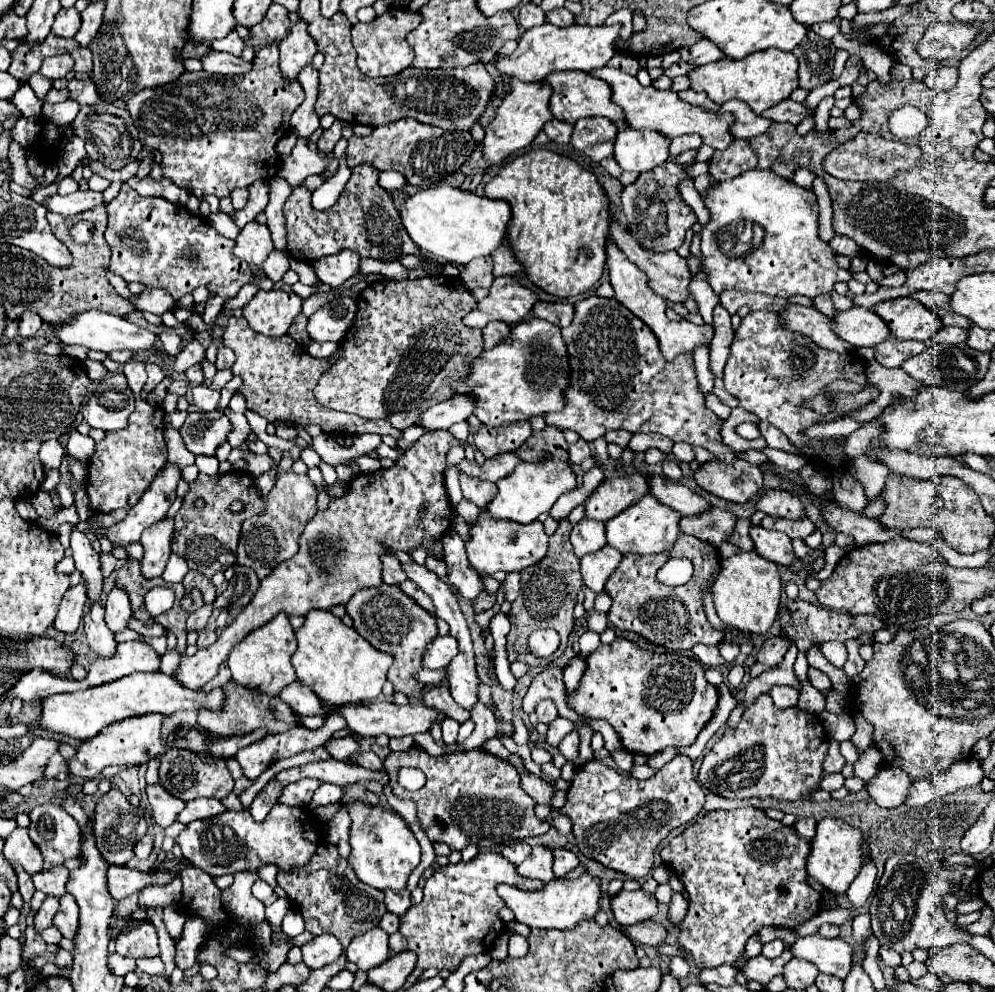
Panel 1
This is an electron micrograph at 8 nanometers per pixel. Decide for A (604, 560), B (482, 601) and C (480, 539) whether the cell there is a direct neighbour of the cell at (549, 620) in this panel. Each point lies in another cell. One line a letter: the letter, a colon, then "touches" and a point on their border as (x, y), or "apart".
A: touches (580, 572)
B: apart
C: touches (540, 559)

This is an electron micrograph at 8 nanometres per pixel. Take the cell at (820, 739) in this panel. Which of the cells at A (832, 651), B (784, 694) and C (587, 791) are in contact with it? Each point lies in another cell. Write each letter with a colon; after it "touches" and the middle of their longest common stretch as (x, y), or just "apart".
A: apart
B: touches (776, 705)
C: touches (699, 784)

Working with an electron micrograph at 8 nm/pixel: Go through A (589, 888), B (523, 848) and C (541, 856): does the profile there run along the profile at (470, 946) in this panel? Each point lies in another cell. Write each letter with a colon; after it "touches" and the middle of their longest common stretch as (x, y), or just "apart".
A: touches (513, 885)
B: touches (506, 859)
C: touches (526, 878)

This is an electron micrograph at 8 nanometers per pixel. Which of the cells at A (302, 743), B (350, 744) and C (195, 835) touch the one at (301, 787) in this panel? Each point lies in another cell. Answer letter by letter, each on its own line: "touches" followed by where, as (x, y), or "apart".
A: apart
B: apart
C: touches (292, 806)

